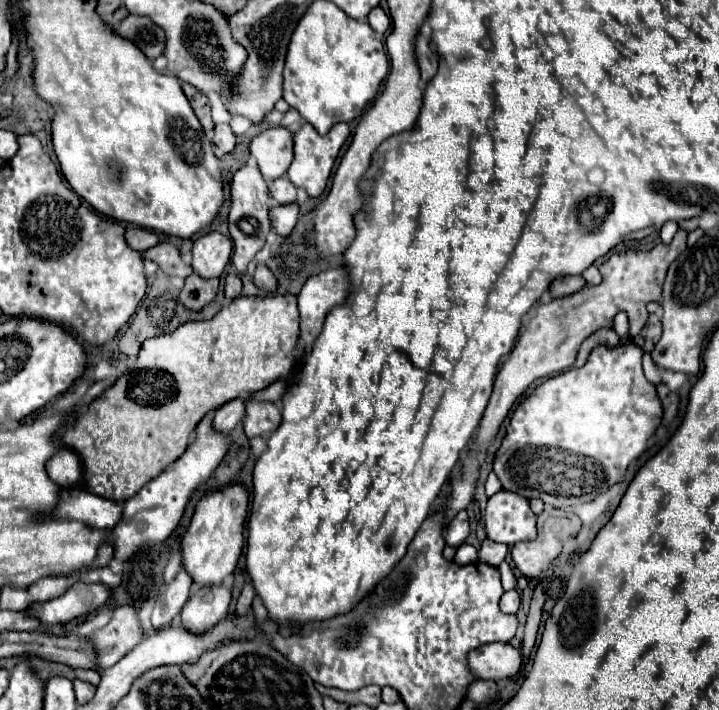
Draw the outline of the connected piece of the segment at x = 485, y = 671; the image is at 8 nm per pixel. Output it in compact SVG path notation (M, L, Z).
M493 642L469 652L469 670L481 680L507 680L519 674L523 656L511 644Z

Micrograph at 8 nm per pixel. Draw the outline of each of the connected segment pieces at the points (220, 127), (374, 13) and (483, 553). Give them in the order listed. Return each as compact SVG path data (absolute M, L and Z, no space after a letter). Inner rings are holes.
M217 124L217 126L215 126L213 144L219 146L225 154L235 148L235 134L231 132L231 126L229 126L229 124Z
M377 6L377 8L373 8L373 10L369 12L369 26L371 26L379 36L383 36L383 34L389 30L391 20L389 20L389 16Z
M485 540L479 548L479 560L489 566L499 566L505 560L505 554L507 554L507 546L495 544L491 540Z

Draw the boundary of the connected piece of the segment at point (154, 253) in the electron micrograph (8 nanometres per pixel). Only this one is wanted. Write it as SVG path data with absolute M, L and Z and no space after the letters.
M161 242L161 244L153 246L153 248L149 248L147 252L143 252L143 256L157 262L159 268L169 276L187 278L189 274L193 274L193 268L183 264L183 260L179 256L179 250L169 242Z

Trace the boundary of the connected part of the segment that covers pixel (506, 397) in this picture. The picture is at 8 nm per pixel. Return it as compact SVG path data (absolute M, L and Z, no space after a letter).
M677 230L675 234L675 240L671 244L663 244L659 242L653 250L649 252L635 252L635 250L627 250L627 252L617 252L617 254L611 254L607 262L603 262L599 266L599 272L603 276L603 282L599 286L585 286L583 290L567 296L567 298L559 298L559 300L551 300L549 304L539 304L537 306L537 312L535 316L529 320L529 324L521 330L519 334L519 340L515 344L515 348L509 352L509 356L505 358L505 362L501 364L501 370L497 372L497 378L495 378L495 388L493 388L493 394L491 394L491 400L489 400L489 406L485 408L485 414L483 414L483 420L479 424L479 434L475 438L475 442L471 444L469 452L465 452L463 460L461 460L461 466L459 466L459 476L453 478L449 482L449 496L445 498L445 518L451 520L459 510L467 508L471 502L473 502L473 494L475 494L475 482L477 482L477 474L479 474L479 458L481 454L485 456L487 448L489 448L489 442L495 438L503 418L507 416L507 412L511 410L513 402L539 378L543 376L551 376L551 374L557 374L557 372L563 372L567 368L573 366L575 362L575 356L579 352L579 346L585 338L589 338L593 332L597 332L599 328L609 328L613 326L613 318L617 312L627 312L629 316L629 322L633 322L633 336L637 336L641 332L641 328L645 326L647 322L647 302L659 302L661 300L661 288L663 288L663 282L665 282L665 274L667 274L667 268L669 264L687 248L687 230Z

